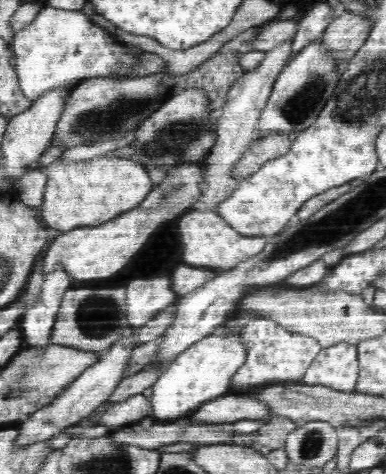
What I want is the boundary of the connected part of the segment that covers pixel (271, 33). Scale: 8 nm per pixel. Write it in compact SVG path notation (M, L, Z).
M270 20L260 27L260 32L252 40L252 47L259 51L268 52L268 50L280 46L282 42L295 38L297 30L297 21Z

